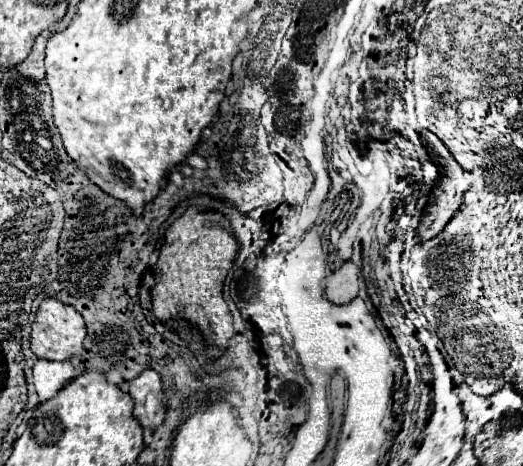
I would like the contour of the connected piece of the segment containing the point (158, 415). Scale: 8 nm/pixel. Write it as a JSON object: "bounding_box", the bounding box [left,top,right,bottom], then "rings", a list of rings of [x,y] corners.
{"bounding_box":[128,369,166,431],"rings":[[[148,369],[130,381],[128,393],[136,403],[134,417],[138,423],[148,431],[156,431],[166,419],[166,395],[162,389],[162,377]]]}

